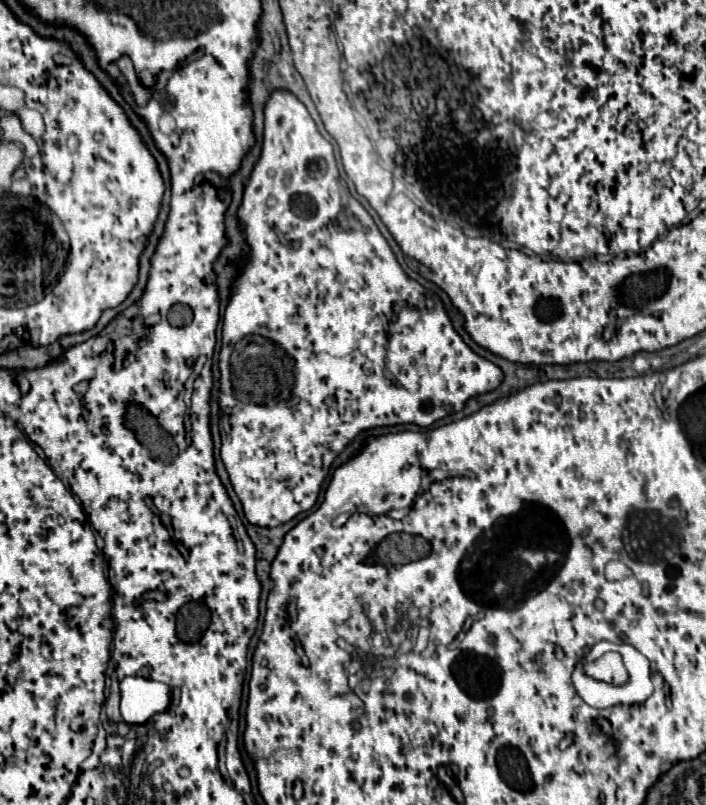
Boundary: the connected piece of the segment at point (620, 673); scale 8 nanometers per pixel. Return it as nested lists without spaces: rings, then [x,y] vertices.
[[[610,652],[610,656],[602,656],[590,664],[590,674],[594,680],[602,680],[606,684],[614,684],[614,686],[622,686],[628,682],[628,674],[624,670],[622,658],[616,652]]]

